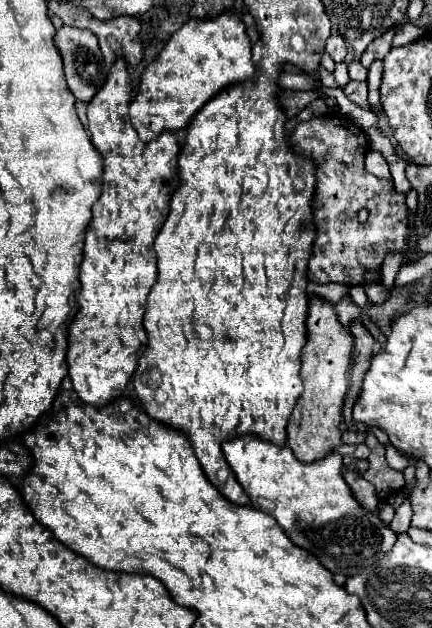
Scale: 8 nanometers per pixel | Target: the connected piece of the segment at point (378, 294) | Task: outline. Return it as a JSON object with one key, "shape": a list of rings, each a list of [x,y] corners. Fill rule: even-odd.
{"shape":[[[375,284],[375,286],[365,286],[367,290],[367,296],[369,296],[369,302],[373,304],[381,304],[387,300],[389,296],[389,290],[383,286],[383,284]]]}

